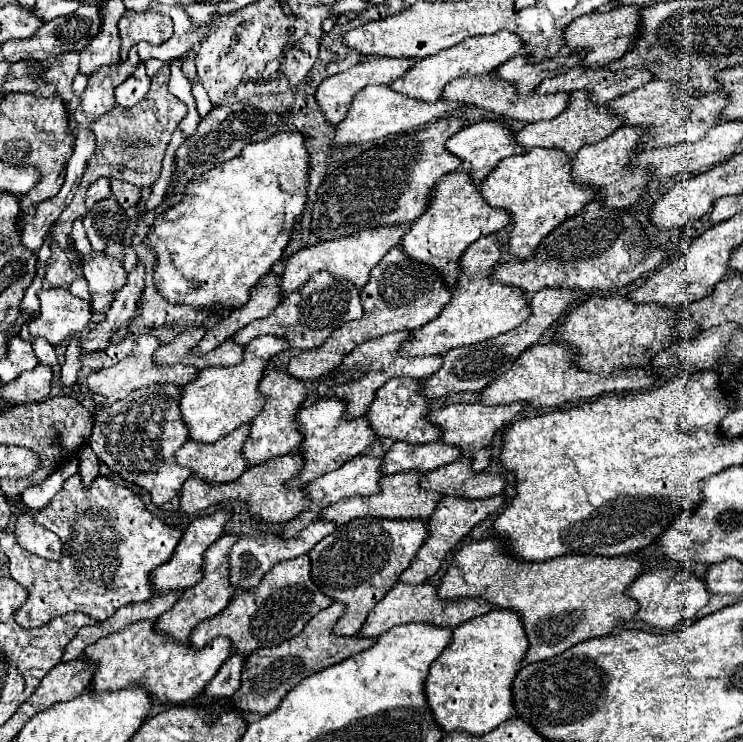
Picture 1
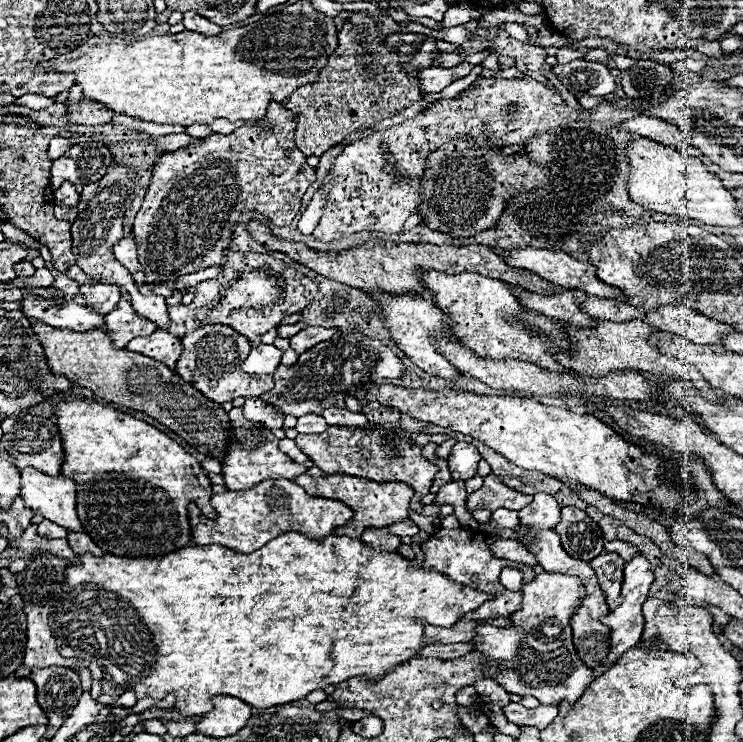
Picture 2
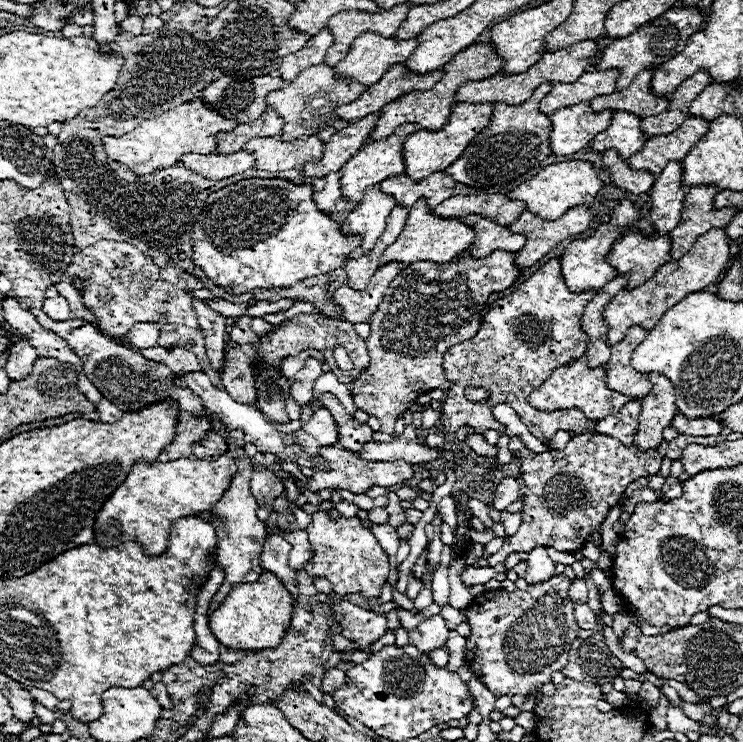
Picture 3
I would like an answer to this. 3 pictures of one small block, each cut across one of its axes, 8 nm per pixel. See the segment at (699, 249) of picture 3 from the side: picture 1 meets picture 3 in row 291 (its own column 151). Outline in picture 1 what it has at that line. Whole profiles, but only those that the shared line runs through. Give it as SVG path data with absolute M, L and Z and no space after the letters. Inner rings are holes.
M152 620L136 622L112 636L98 640L84 650L84 660L94 666L90 692L116 692L124 688L142 688L154 702L186 704L196 698L204 686L216 676L222 662L232 654L226 638L214 638L204 650L192 650L188 644L178 644L170 636L154 632Z

